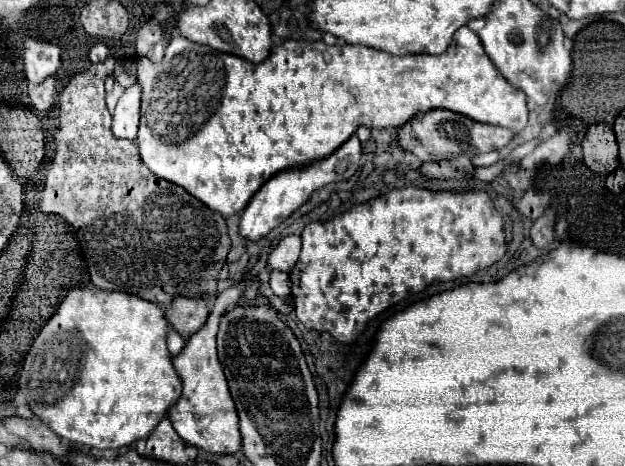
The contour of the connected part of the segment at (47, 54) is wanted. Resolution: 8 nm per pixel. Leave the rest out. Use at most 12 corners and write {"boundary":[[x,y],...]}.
{"boundary":[[24,37],[22,61],[30,83],[60,67],[60,47]]}

